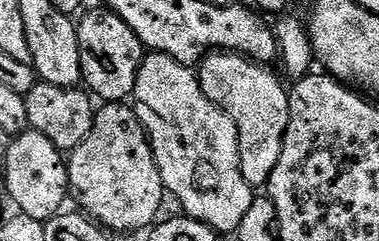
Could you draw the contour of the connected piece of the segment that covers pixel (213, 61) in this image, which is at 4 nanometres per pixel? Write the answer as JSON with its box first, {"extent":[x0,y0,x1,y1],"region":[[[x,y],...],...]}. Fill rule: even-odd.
{"extent":[196,51,290,189],"region":[[[212,51],[196,67],[198,84],[204,97],[208,97],[208,101],[212,101],[235,122],[238,130],[240,173],[253,189],[265,188],[269,184],[272,169],[276,169],[276,161],[280,161],[280,149],[284,145],[284,133],[290,120],[290,93],[287,84],[282,84],[270,70],[269,66],[255,63],[244,55],[237,55],[235,51]]]}

